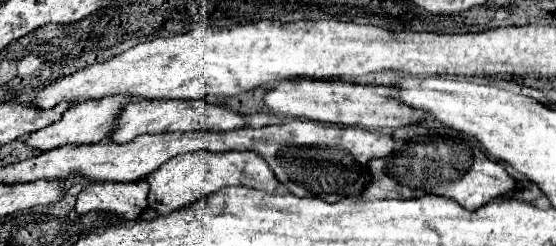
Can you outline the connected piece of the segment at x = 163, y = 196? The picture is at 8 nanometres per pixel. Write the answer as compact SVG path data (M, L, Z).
M194 151L194 153L184 153L178 155L170 161L166 161L156 173L146 177L150 183L150 193L148 193L148 207L156 211L158 215L168 215L176 209L188 207L190 203L214 195L216 191L230 187L230 185L244 185L244 187L254 187L262 189L266 193L274 193L280 181L276 179L274 171L270 165L262 159L262 155L246 151L226 151L226 153L206 153L206 151Z

